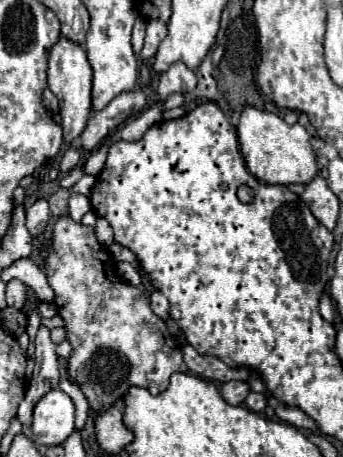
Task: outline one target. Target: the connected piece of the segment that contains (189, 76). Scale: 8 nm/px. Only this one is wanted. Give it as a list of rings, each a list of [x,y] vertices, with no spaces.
[[[175,62],[169,66],[167,72],[161,74],[157,92],[159,92],[159,98],[165,100],[173,92],[191,92],[195,84],[197,84],[195,72],[187,68],[183,62]]]

